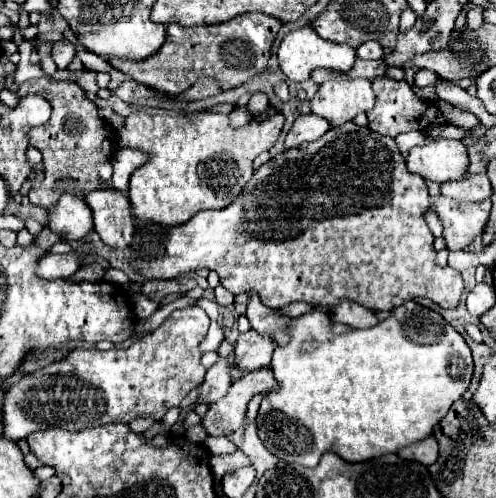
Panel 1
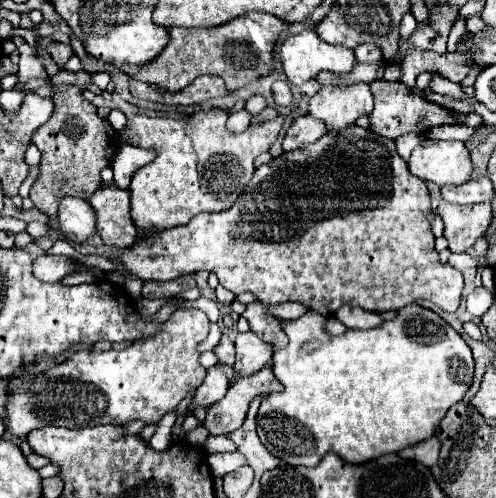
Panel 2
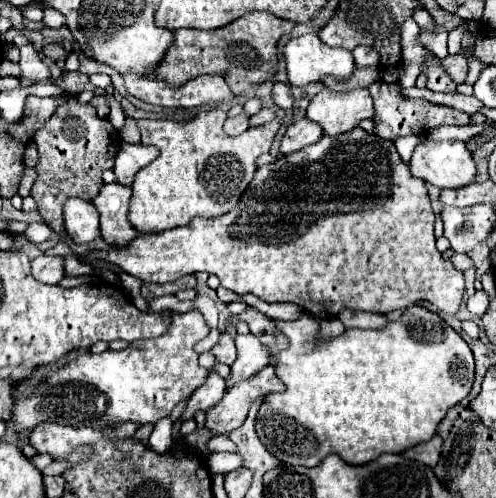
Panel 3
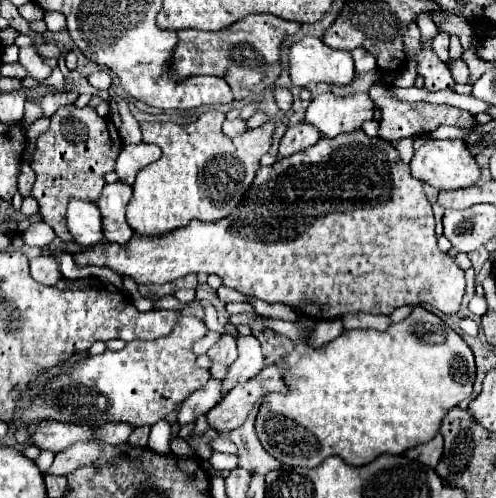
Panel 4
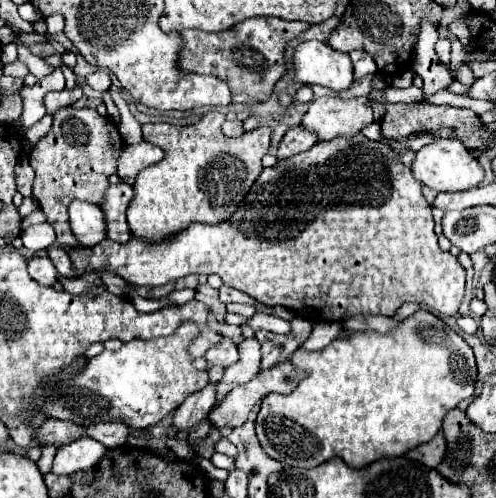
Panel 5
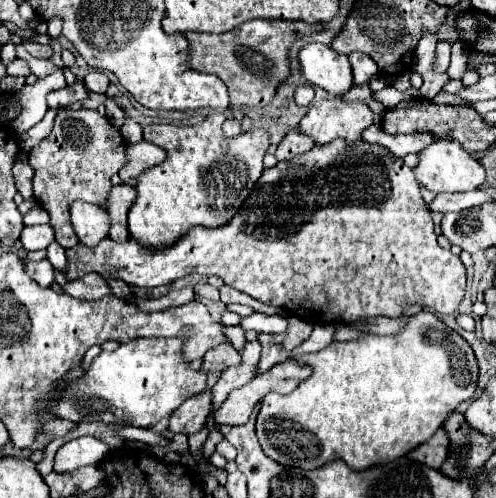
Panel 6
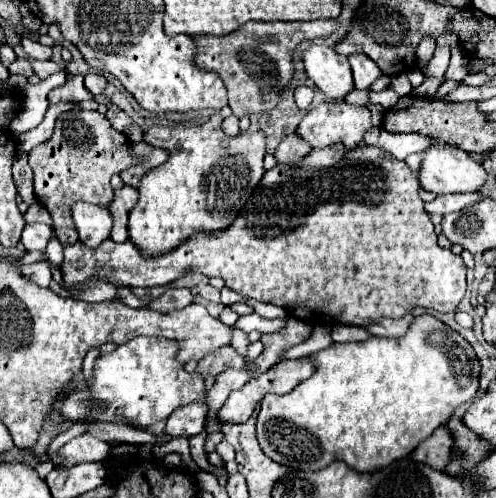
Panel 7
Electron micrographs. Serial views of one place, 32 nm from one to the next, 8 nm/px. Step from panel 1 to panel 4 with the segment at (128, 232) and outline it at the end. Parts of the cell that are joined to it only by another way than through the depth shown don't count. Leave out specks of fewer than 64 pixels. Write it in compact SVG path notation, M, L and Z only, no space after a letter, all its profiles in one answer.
M116 182L106 184L104 192L100 194L100 200L96 200L96 206L102 212L102 232L106 242L126 244L134 236L134 230L126 222L126 206L130 198L132 188L122 182Z

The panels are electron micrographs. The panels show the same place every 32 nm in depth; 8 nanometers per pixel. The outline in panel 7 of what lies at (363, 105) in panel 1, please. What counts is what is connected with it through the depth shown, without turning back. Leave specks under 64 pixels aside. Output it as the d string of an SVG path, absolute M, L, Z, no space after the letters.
M334 100L334 102L318 102L300 122L298 126L298 134L308 140L314 148L324 148L330 146L334 142L344 142L346 148L354 148L360 140L362 134L366 130L372 128L372 120L370 120L370 110L366 106L358 106L358 104L348 104L344 100Z

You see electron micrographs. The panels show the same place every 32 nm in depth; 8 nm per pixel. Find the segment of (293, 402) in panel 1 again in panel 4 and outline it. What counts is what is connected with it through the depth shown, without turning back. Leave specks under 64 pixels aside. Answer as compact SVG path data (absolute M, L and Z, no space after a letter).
M416 306L402 322L392 324L392 328L384 332L346 330L320 348L310 348L300 334L302 330L312 334L316 326L314 320L302 318L302 324L298 324L268 318L268 322L272 330L288 336L294 348L282 356L282 364L286 366L282 378L288 384L288 392L268 394L262 400L256 418L256 434L266 452L284 464L314 468L324 458L336 454L350 466L364 466L380 454L402 454L432 440L444 414L472 394L476 376L472 350L462 336L446 324L442 328L442 320L422 306Z

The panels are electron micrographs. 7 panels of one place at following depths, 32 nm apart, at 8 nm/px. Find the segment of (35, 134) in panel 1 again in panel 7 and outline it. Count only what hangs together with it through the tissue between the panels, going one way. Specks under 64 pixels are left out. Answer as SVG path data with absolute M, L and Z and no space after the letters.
M70 110L62 112L56 120L52 136L40 146L30 150L30 166L34 170L34 194L52 216L52 228L62 246L76 244L76 228L70 208L74 202L110 204L112 188L110 178L120 174L136 160L130 154L130 142L122 132L112 128L106 116L96 110Z

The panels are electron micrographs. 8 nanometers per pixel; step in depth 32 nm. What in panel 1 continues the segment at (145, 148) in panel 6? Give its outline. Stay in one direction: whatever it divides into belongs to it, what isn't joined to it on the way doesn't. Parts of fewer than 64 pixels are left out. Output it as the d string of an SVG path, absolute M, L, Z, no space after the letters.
M120 148L114 158L112 158L112 166L114 166L114 174L112 174L112 186L116 190L126 190L128 188L128 180L132 176L132 172L142 166L148 160L148 154L140 152L140 150L130 150L130 148Z

